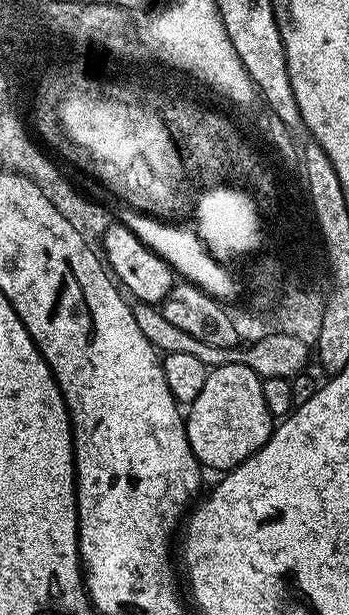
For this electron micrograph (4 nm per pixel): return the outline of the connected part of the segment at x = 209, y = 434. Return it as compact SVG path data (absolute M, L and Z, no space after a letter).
M225 364L210 370L199 397L195 397L195 401L188 404L185 415L185 432L202 468L214 467L217 473L230 471L232 467L238 467L243 461L247 461L247 457L251 457L272 437L275 419L269 414L267 403L263 399L262 380L245 364Z

